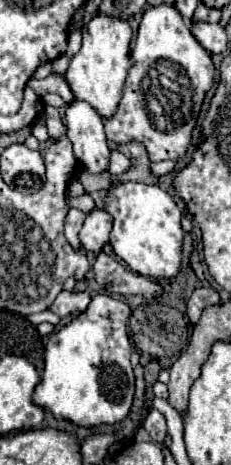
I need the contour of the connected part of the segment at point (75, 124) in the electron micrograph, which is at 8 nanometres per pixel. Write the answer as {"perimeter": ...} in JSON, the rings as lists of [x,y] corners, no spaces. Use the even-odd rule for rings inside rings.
{"perimeter":[[[71,102],[65,112],[67,138],[73,144],[79,168],[101,174],[109,168],[111,150],[103,132],[103,118],[87,102]]]}

